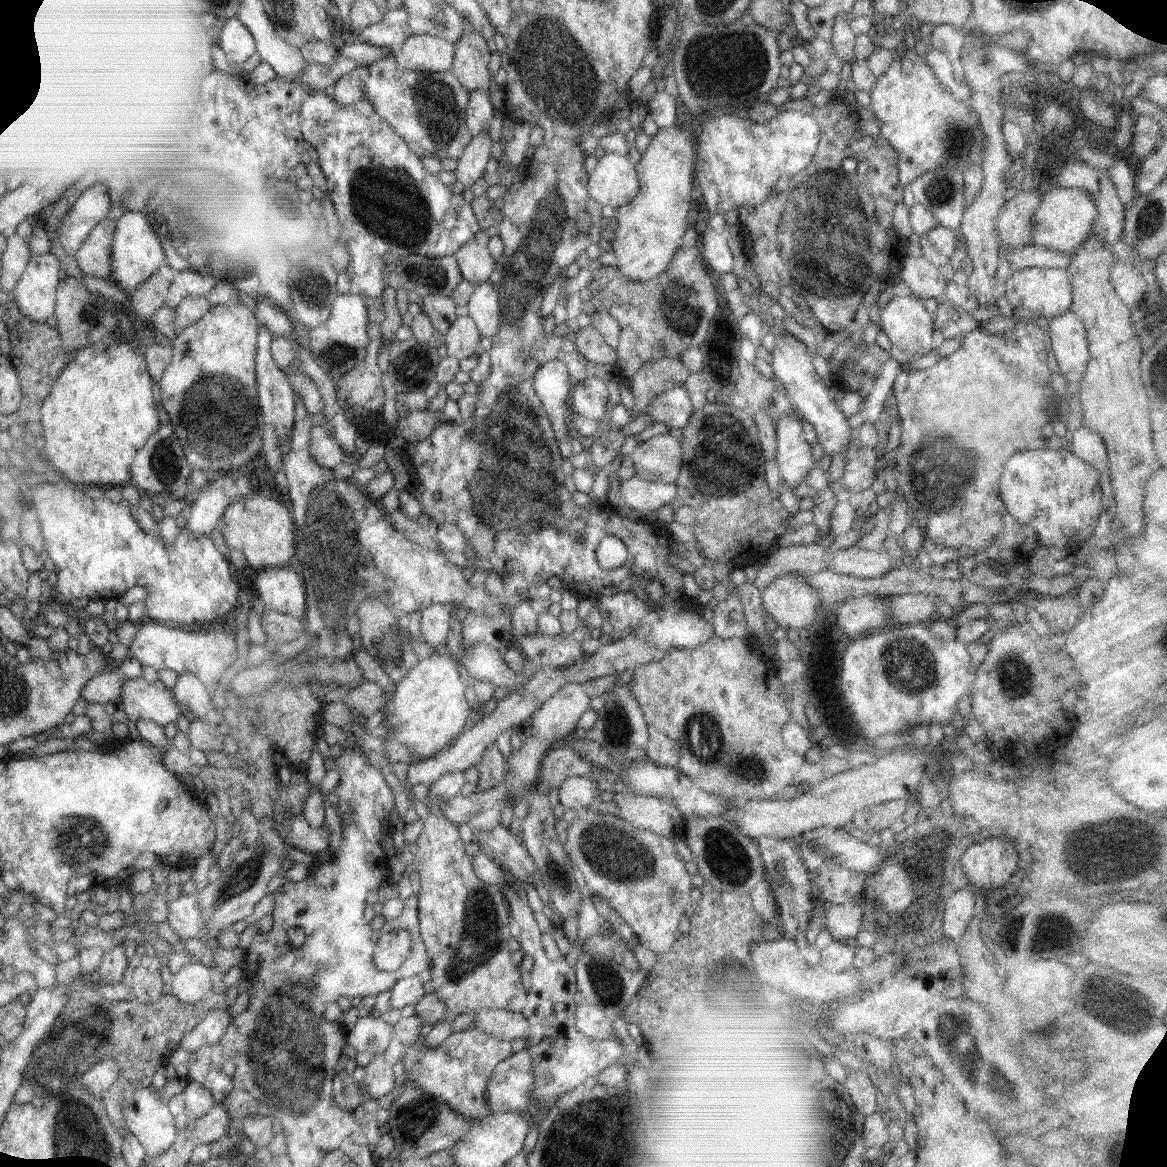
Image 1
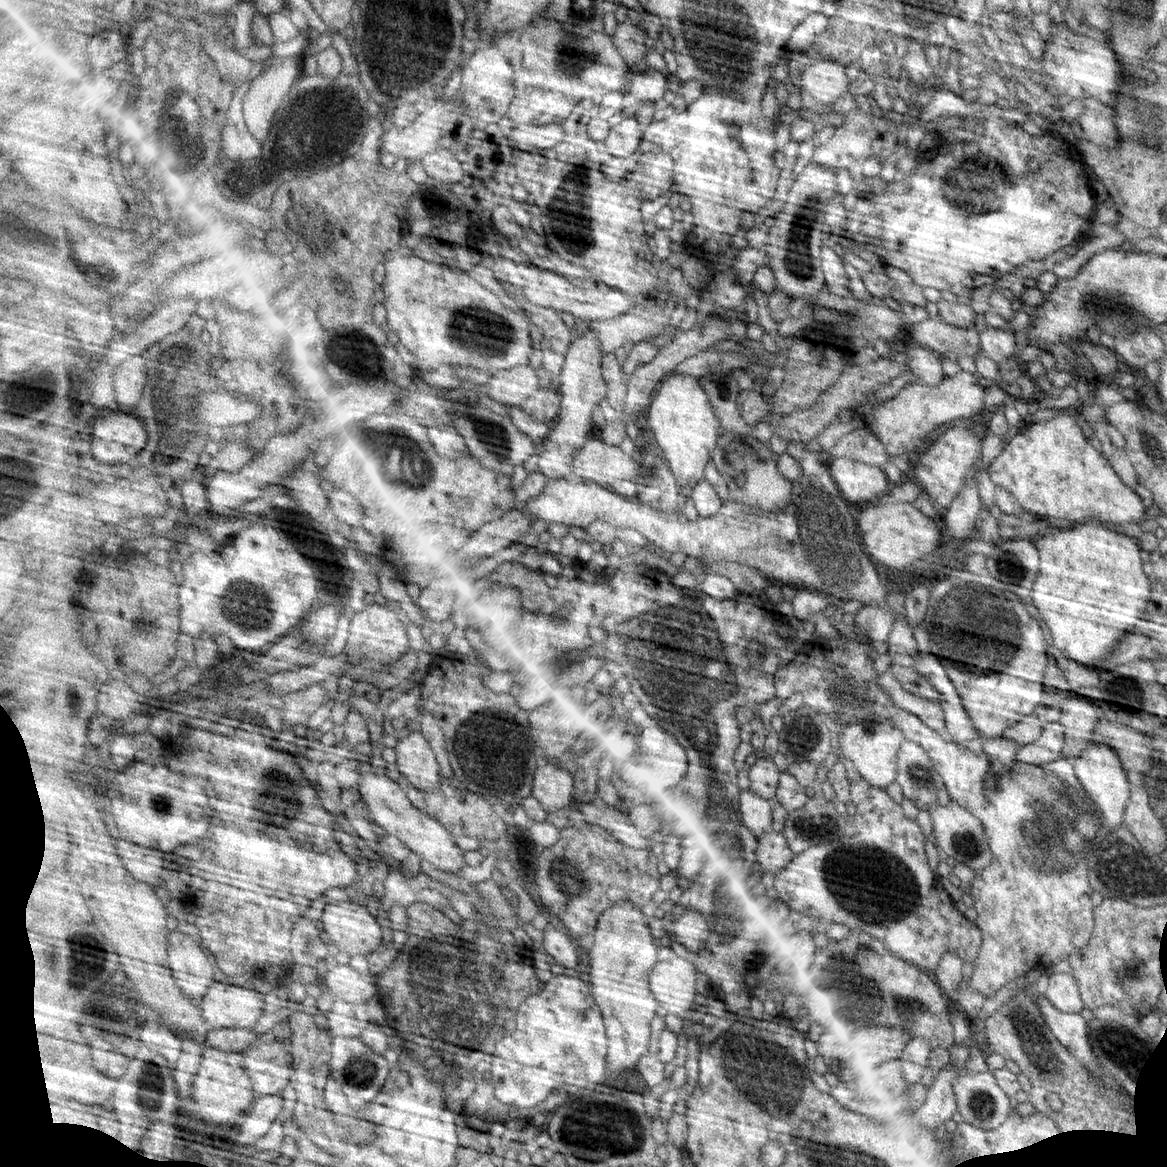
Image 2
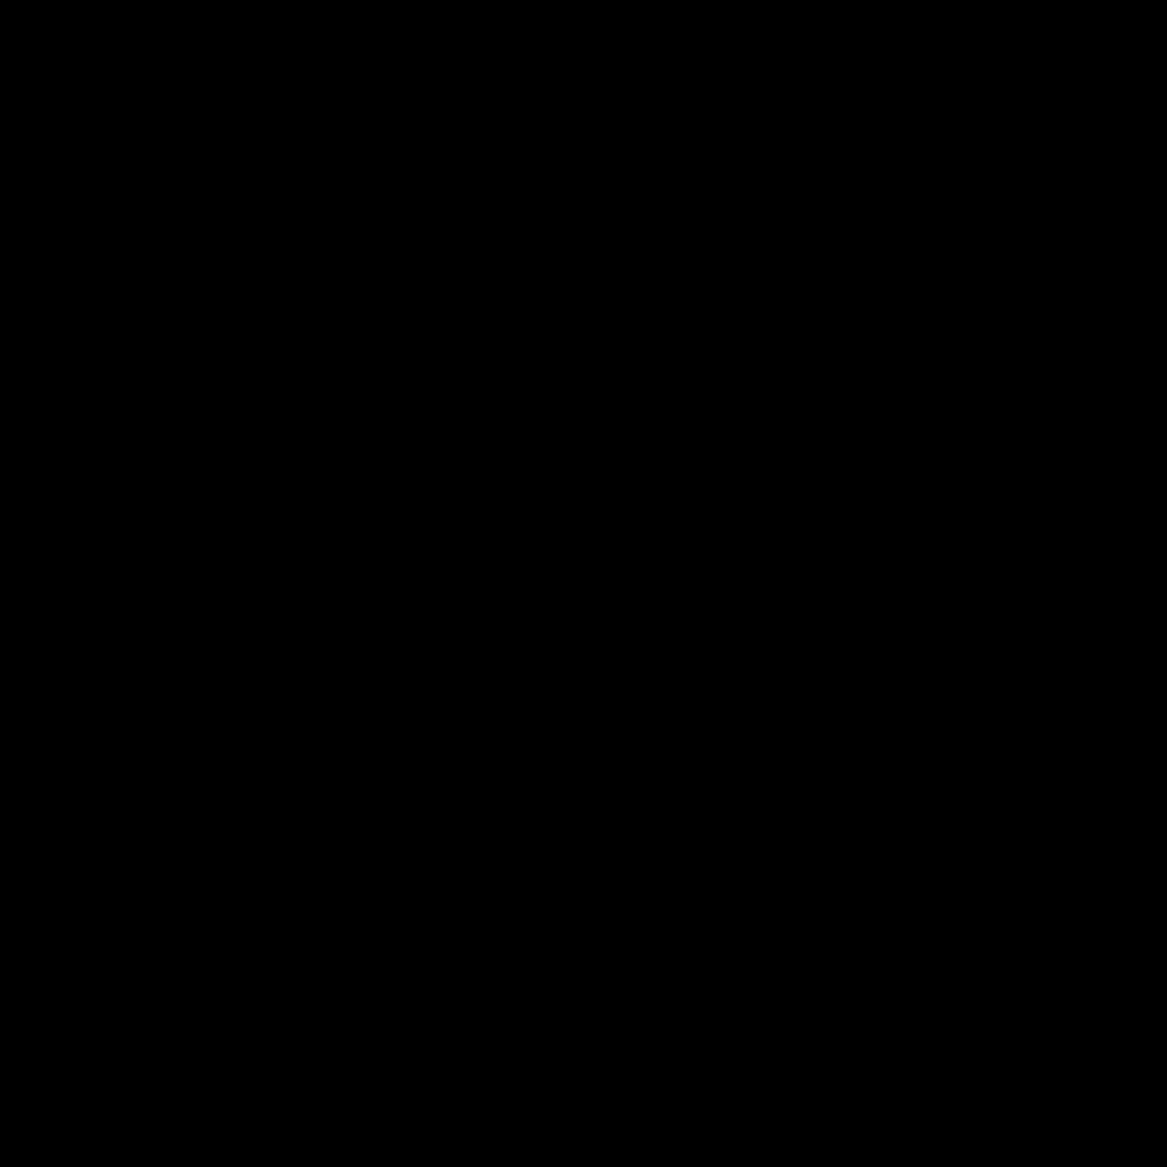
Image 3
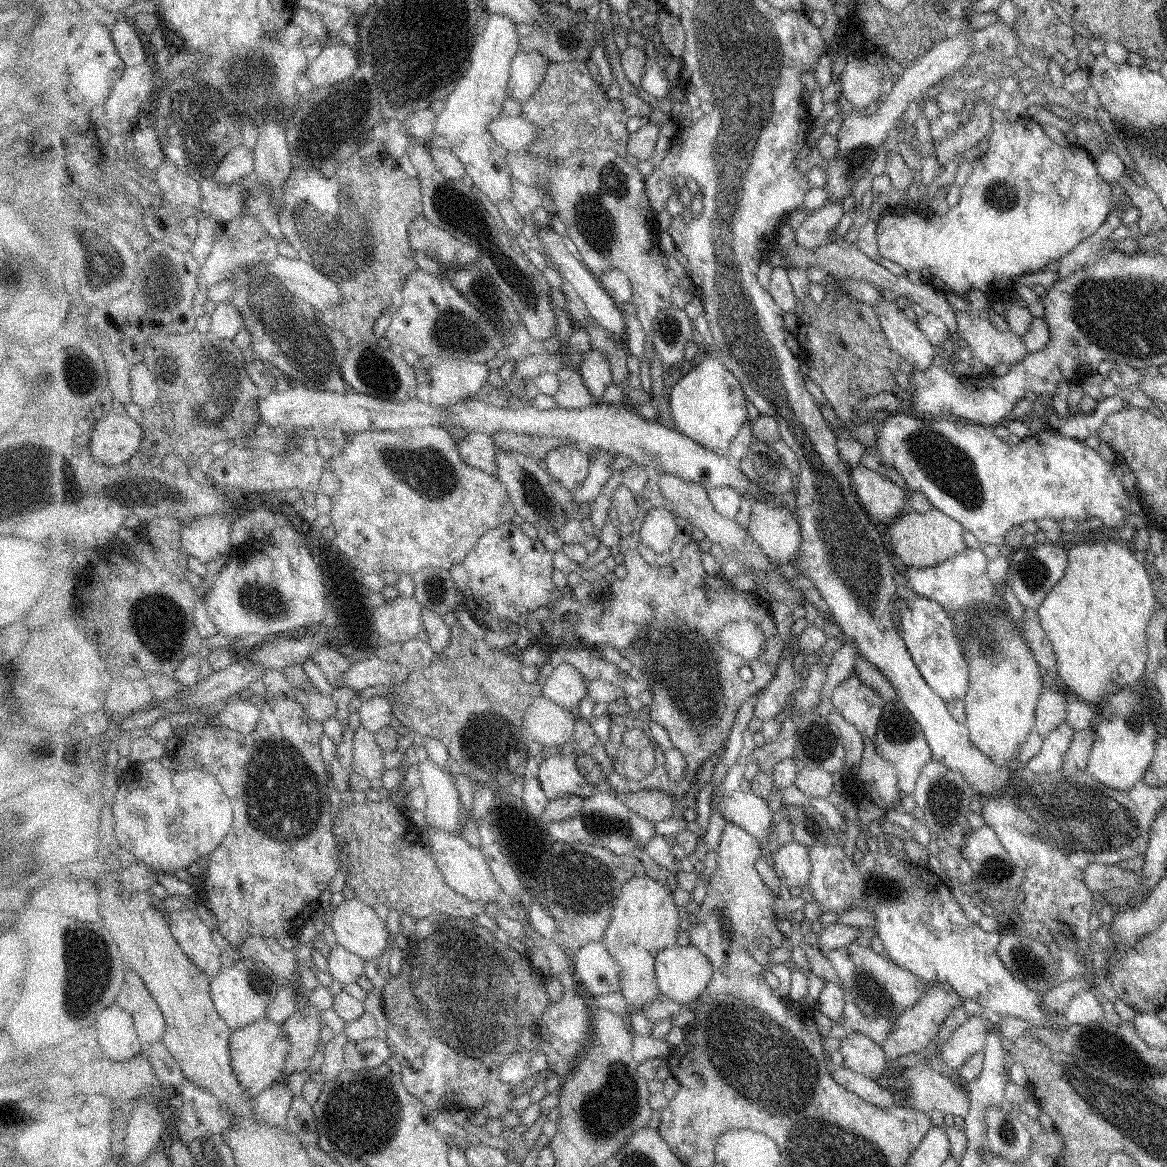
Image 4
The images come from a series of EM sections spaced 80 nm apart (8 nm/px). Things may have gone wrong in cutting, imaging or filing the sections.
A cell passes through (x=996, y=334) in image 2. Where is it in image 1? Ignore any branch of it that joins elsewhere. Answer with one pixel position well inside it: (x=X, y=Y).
(x=102, y=687)

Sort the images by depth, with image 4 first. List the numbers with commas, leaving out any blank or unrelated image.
4, 1, 2

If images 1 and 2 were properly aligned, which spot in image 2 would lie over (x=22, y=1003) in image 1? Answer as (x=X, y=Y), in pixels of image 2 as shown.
(x=993, y=12)

